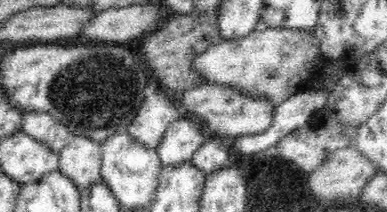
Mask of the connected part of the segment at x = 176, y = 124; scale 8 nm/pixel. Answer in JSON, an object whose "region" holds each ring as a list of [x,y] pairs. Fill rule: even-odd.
{"region":[[[180,116],[170,123],[156,148],[162,168],[192,161],[194,153],[208,138],[208,134],[203,124],[187,116]]]}

